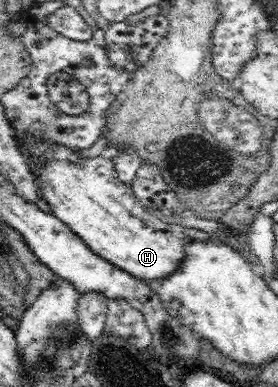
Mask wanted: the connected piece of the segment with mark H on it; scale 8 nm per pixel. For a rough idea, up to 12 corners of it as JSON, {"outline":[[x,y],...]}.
{"outline":[[22,138],[39,192],[96,255],[166,279],[186,243],[248,234],[150,215],[112,159]]}

